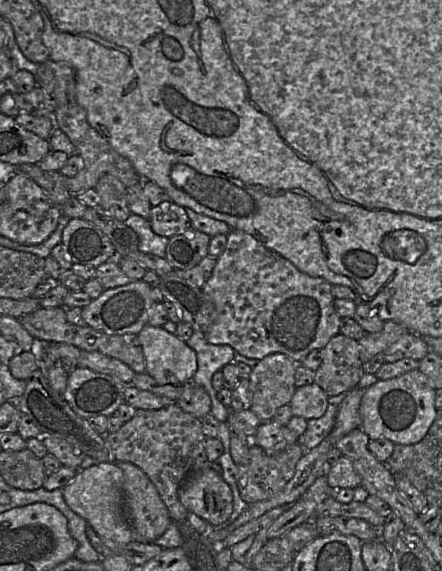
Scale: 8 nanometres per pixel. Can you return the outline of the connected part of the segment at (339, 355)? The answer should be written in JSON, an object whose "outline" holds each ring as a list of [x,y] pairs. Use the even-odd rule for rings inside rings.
{"outline":[[[338,333],[319,350],[321,364],[315,371],[315,383],[329,397],[348,392],[364,375],[357,340]]]}

